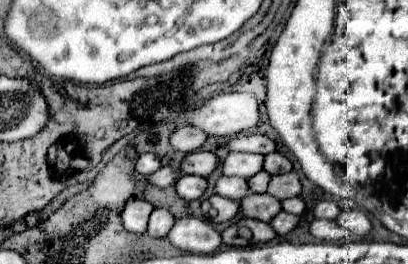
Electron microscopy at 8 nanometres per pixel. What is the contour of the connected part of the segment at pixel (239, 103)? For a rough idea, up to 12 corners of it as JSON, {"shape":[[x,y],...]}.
{"shape":[[223,93],[187,113],[207,135],[229,137],[257,127],[253,93]]}

